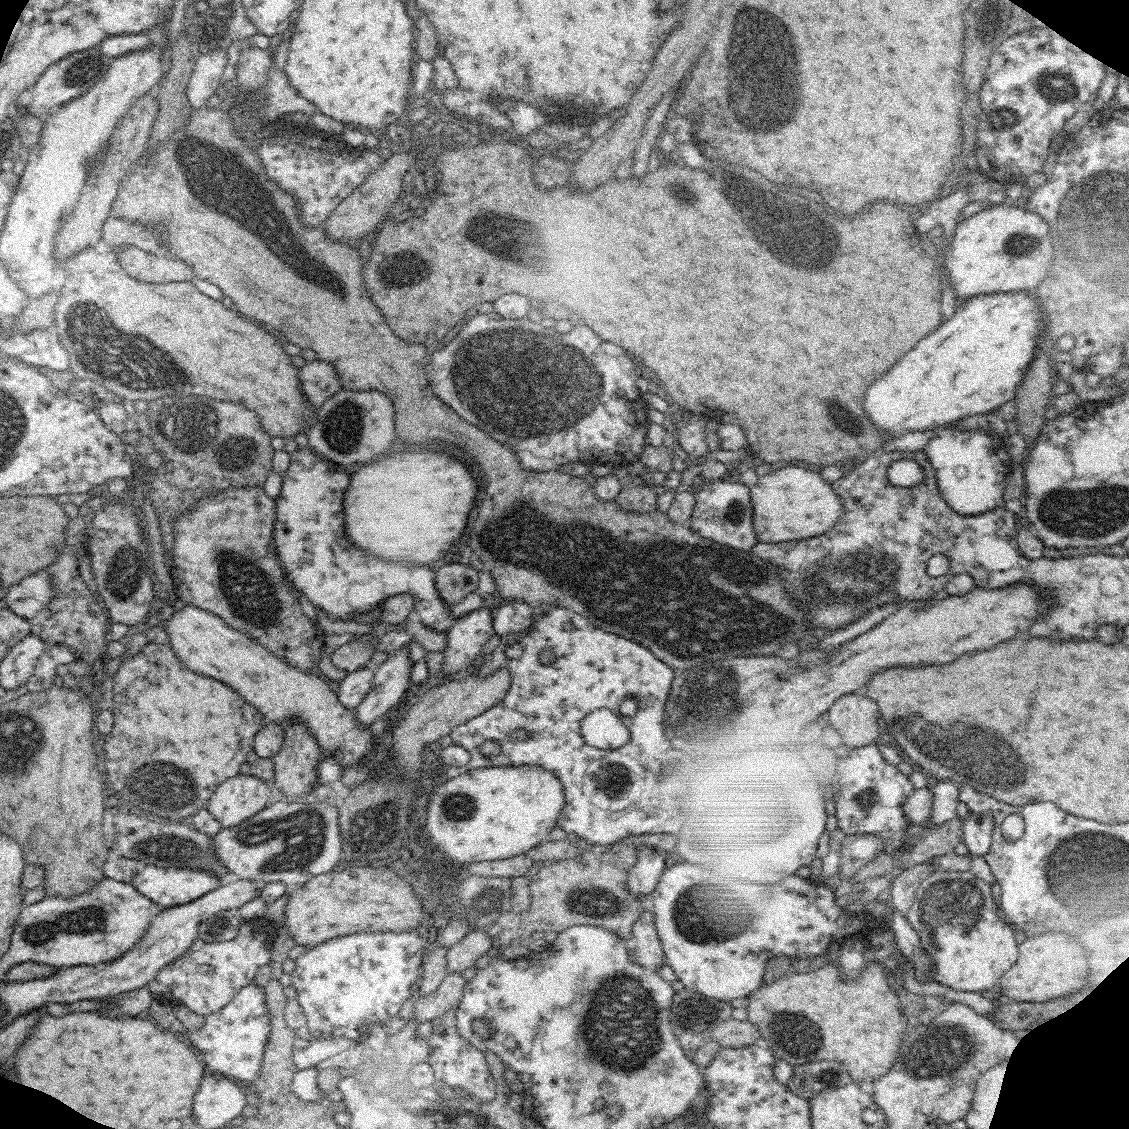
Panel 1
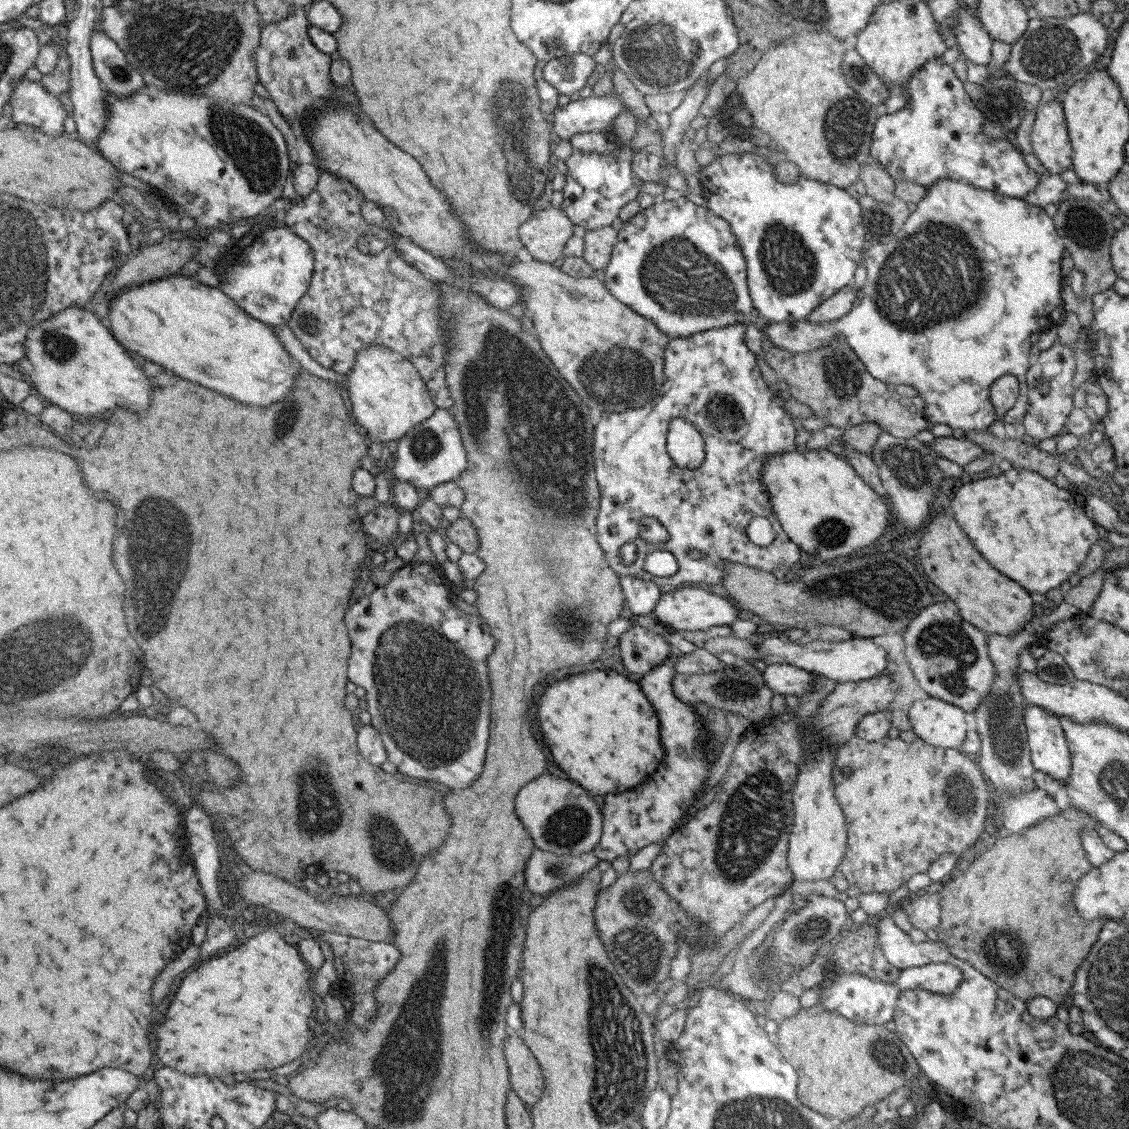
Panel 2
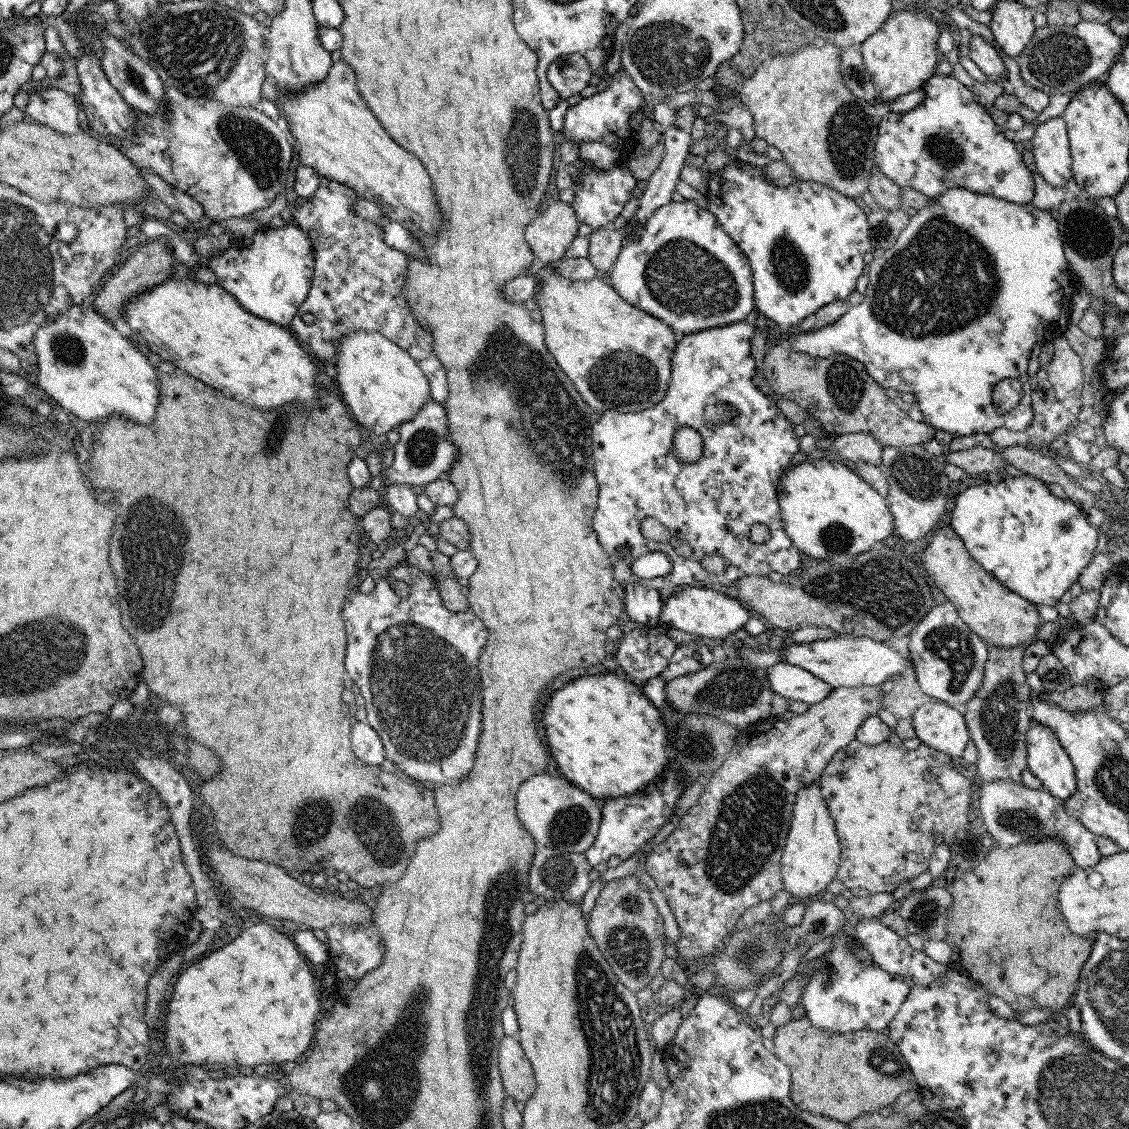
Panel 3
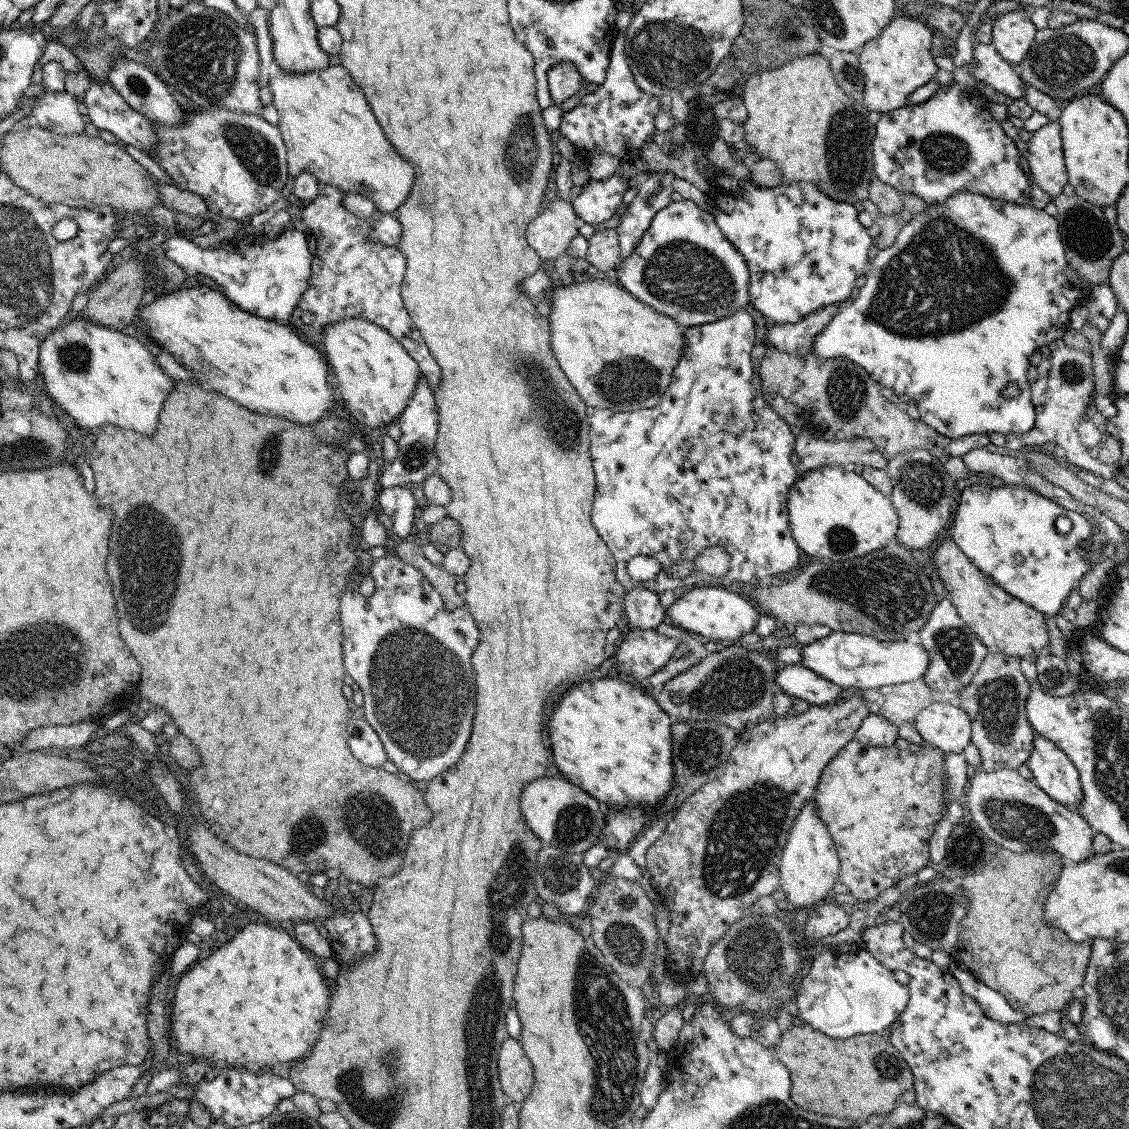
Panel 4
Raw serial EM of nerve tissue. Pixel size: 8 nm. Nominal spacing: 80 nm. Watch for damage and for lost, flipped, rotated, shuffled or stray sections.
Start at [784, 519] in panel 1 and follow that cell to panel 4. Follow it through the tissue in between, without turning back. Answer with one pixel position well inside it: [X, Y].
[377, 379]

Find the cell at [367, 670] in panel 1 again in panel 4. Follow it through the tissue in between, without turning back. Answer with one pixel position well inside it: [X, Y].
[795, 681]

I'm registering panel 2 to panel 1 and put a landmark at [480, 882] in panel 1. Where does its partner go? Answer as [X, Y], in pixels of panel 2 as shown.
[880, 471]

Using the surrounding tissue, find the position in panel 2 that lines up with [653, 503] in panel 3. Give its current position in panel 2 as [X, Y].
[652, 502]

